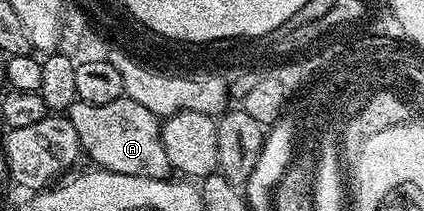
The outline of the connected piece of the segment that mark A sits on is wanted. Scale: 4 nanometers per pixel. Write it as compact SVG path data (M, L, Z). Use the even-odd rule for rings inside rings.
M123 96L112 100L112 104L75 101L68 109L68 117L76 136L80 136L82 152L92 156L100 170L149 178L164 178L171 173L168 152L164 152L162 143L162 122L136 100Z

